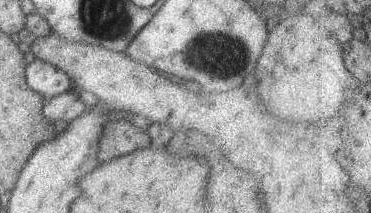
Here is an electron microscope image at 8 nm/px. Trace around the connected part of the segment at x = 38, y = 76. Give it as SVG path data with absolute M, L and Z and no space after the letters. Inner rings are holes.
M33 59L25 67L25 82L45 100L71 90L69 77L48 62Z

